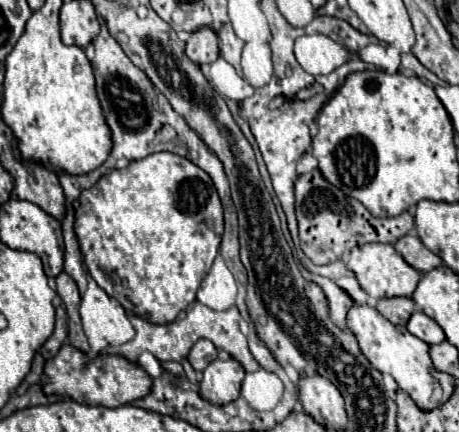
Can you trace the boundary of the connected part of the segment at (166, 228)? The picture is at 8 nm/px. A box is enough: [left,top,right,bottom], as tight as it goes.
[75,152,223,324]

